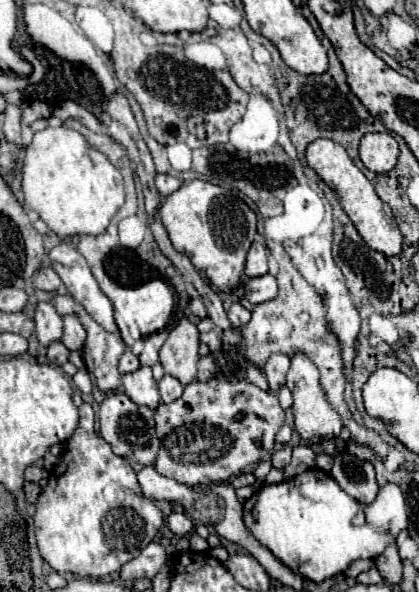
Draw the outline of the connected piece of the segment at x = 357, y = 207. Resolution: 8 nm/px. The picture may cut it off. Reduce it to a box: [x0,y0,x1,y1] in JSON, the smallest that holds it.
[307,140,403,256]

